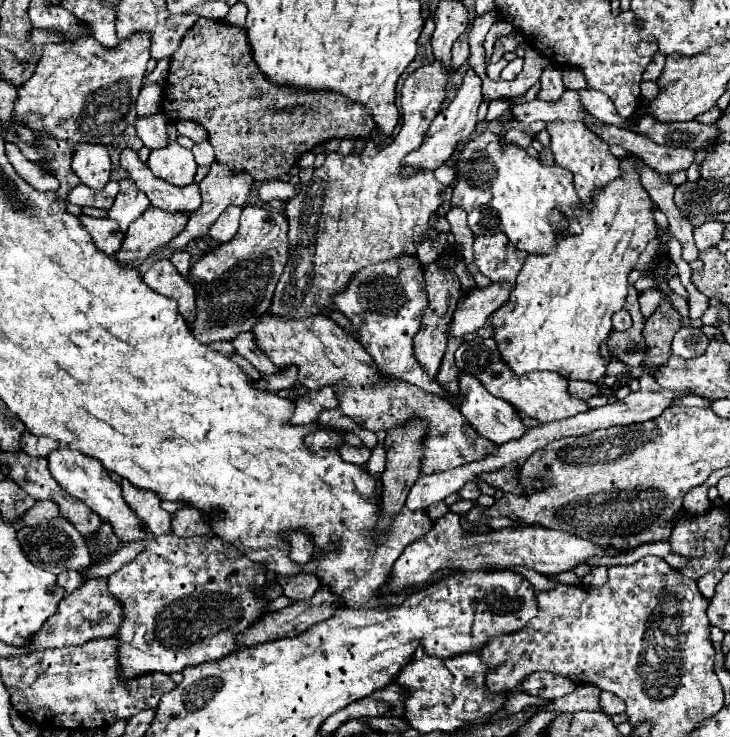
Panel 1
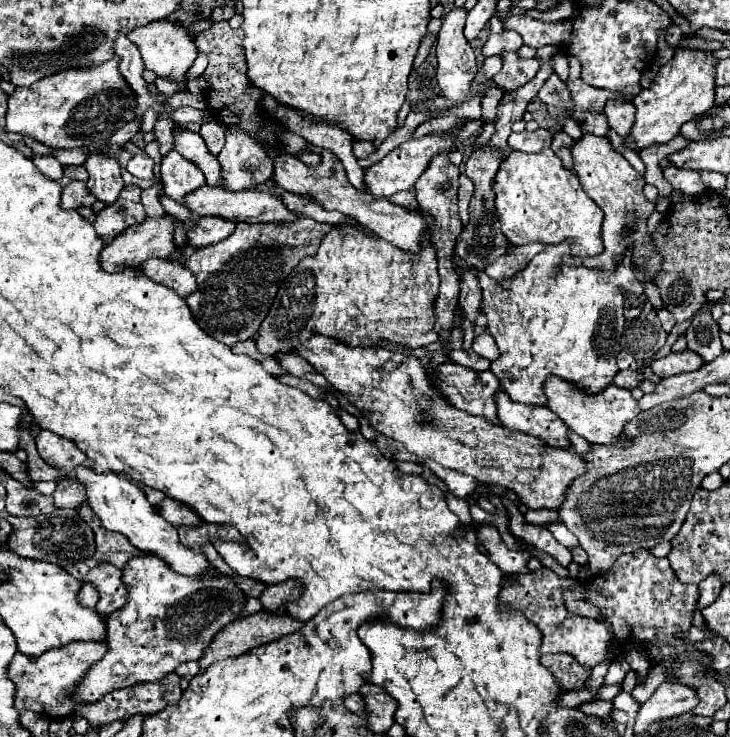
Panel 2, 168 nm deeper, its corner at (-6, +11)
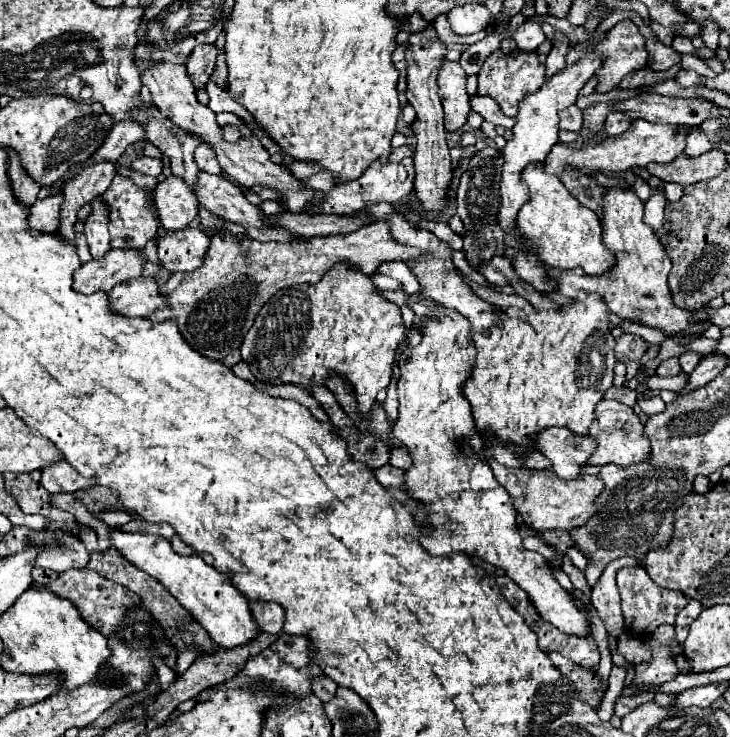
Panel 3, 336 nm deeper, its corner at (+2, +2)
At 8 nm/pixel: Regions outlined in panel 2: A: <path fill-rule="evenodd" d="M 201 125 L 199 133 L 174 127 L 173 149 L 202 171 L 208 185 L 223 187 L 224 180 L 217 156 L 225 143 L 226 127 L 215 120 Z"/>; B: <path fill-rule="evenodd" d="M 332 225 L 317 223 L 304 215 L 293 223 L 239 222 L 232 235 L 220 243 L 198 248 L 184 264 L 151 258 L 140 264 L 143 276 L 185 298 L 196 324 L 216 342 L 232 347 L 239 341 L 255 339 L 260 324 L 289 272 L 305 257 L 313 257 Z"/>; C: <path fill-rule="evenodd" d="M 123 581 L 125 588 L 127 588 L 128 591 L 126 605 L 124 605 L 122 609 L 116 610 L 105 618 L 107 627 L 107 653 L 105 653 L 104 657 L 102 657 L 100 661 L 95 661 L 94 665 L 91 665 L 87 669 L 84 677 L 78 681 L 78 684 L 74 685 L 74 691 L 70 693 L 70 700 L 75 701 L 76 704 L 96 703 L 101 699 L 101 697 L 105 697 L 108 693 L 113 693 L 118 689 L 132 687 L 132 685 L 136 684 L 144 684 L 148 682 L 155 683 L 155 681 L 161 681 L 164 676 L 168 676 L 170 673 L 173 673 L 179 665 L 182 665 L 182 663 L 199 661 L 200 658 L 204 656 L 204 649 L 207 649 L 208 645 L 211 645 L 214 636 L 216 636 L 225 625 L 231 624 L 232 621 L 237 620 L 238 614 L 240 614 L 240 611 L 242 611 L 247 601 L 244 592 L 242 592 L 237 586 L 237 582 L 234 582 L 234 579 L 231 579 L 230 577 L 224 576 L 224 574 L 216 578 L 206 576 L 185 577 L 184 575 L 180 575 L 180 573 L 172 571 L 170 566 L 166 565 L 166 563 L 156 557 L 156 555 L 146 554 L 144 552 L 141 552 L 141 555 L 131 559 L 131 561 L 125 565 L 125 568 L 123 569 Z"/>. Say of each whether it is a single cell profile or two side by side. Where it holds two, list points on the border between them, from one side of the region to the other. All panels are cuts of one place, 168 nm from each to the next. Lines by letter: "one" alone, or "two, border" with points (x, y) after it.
A: two, border (198, 134), (203, 138), (206, 147), (216, 156)
B: two, border (183, 266), (191, 272), (196, 284), (196, 288), (185, 298)
C: one

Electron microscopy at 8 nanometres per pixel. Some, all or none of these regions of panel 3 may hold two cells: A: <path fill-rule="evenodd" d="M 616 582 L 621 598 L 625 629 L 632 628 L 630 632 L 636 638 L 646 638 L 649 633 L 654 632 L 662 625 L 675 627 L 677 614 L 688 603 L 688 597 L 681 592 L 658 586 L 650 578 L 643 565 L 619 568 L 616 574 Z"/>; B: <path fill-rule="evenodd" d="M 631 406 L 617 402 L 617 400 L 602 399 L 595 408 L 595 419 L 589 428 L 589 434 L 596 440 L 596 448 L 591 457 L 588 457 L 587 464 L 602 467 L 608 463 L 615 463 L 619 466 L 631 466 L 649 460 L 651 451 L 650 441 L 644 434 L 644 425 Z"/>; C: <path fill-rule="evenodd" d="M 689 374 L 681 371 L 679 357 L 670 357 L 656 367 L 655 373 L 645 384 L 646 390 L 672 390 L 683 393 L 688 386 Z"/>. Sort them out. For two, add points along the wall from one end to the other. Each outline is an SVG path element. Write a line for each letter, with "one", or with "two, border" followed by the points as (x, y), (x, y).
A: one
B: one
C: two, border (681, 371), (675, 375), (668, 376), (660, 376), (654, 373)

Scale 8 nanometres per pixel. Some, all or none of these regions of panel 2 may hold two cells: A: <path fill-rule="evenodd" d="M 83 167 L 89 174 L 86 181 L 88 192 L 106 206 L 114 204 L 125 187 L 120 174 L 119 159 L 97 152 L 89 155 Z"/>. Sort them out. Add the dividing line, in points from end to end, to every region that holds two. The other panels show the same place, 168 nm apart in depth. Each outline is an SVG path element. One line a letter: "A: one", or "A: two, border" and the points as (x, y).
A: one

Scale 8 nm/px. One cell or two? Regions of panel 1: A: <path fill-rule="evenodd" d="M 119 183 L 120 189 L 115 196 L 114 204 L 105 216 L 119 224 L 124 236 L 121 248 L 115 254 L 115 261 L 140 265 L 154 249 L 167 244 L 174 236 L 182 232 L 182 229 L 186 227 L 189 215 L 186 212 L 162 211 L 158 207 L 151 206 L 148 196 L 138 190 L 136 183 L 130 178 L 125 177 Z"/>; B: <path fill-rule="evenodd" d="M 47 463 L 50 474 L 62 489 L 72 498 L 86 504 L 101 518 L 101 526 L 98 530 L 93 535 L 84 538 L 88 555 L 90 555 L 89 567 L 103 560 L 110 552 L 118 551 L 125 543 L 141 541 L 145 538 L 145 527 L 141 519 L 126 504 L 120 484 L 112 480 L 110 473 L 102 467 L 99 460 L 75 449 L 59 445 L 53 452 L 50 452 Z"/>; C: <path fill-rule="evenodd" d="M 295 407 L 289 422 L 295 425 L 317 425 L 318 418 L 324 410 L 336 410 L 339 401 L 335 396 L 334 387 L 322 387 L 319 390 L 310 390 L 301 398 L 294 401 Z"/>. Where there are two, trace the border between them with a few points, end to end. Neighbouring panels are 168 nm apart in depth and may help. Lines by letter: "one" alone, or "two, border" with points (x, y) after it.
A: two, border (150, 204), (128, 225), (124, 235)
B: two, border (101, 521), (106, 520), (124, 543)
C: one

